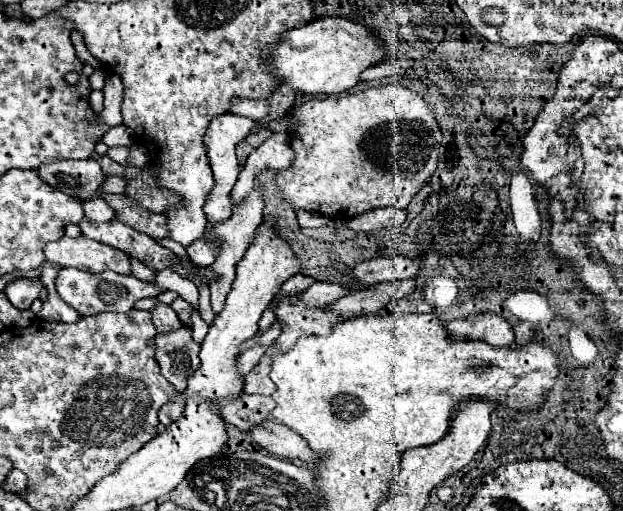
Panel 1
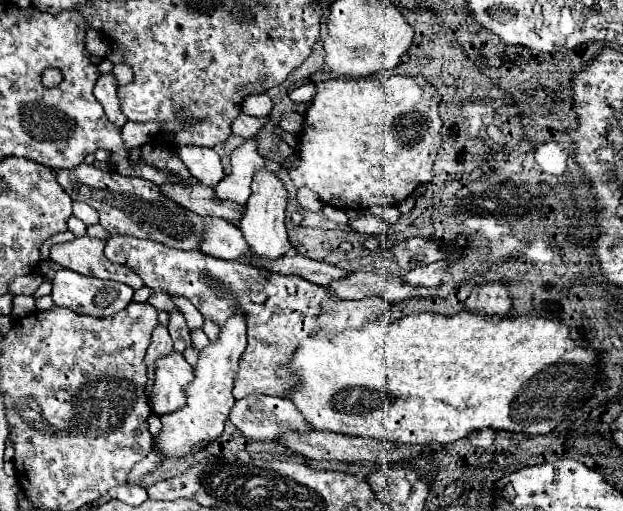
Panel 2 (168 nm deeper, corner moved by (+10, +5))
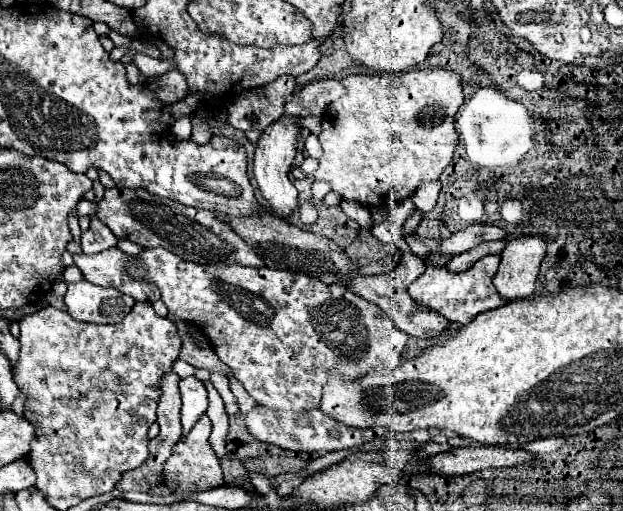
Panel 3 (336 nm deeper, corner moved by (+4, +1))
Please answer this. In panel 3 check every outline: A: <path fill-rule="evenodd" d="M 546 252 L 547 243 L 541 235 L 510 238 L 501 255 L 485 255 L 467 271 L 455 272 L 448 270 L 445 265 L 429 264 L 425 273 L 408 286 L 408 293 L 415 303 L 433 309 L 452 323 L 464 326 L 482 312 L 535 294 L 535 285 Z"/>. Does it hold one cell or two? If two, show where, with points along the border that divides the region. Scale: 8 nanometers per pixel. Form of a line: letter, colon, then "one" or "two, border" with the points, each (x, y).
A: two, border (501, 255), (492, 281), (496, 290), (508, 302)

